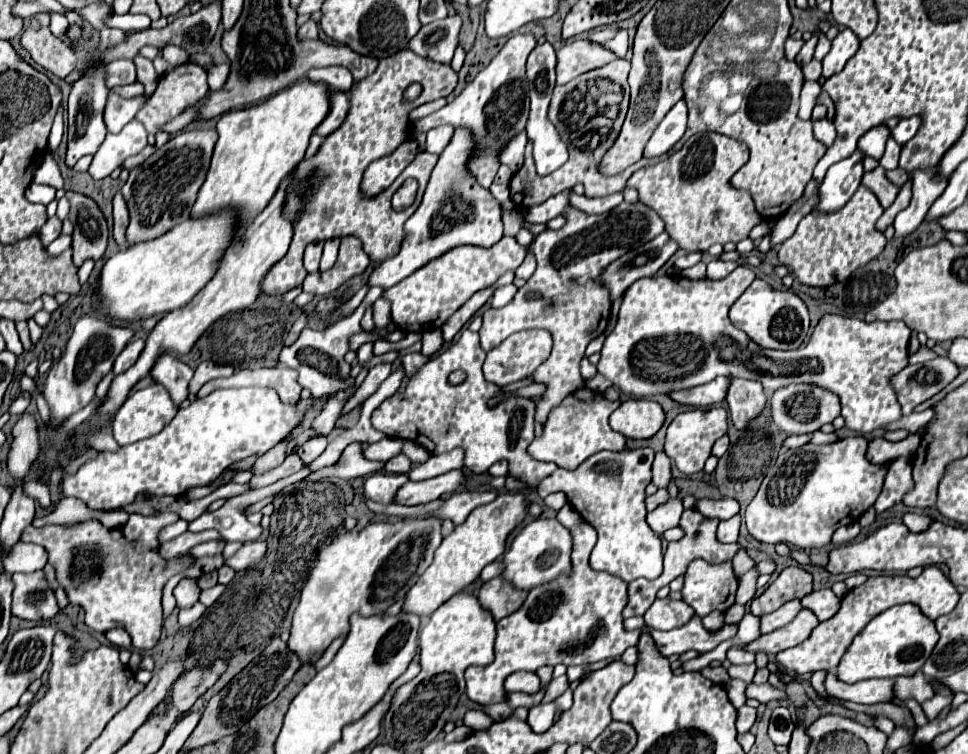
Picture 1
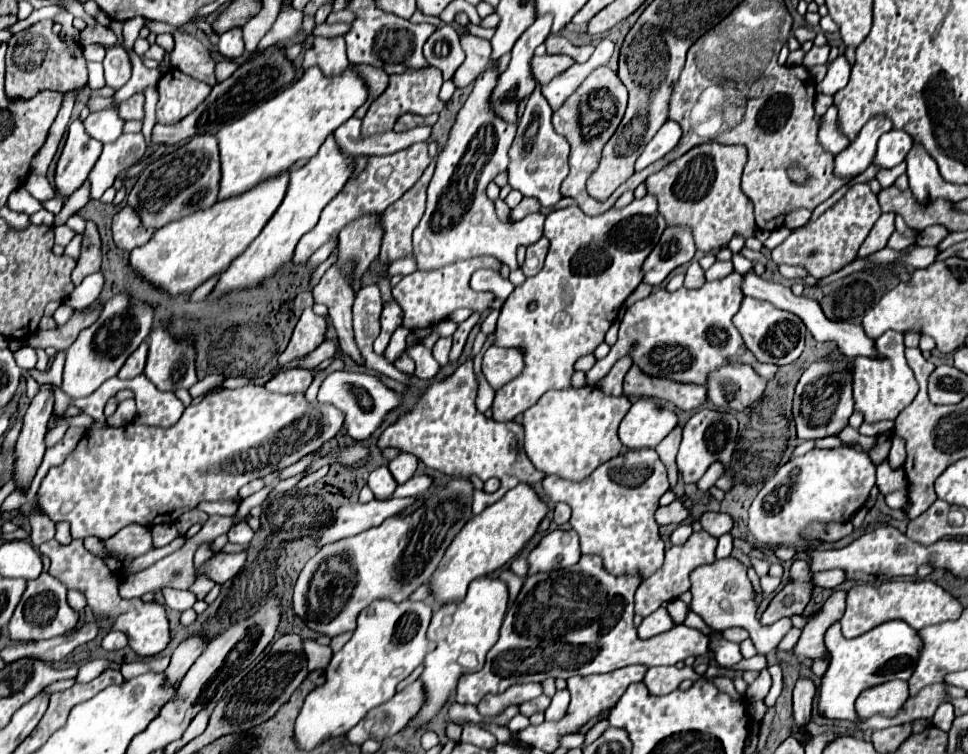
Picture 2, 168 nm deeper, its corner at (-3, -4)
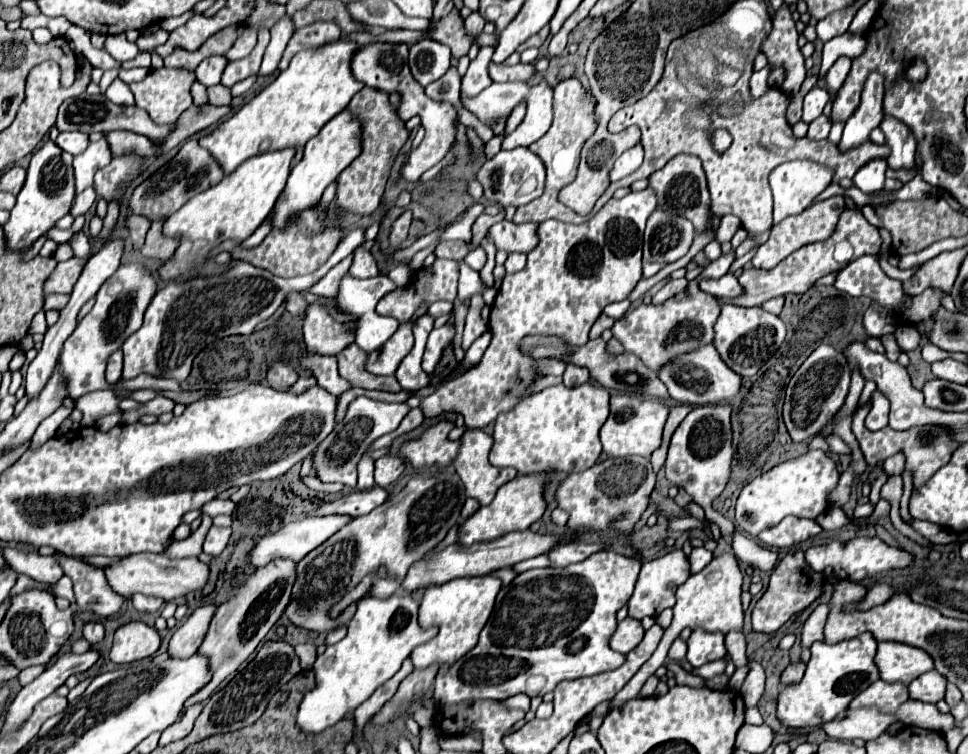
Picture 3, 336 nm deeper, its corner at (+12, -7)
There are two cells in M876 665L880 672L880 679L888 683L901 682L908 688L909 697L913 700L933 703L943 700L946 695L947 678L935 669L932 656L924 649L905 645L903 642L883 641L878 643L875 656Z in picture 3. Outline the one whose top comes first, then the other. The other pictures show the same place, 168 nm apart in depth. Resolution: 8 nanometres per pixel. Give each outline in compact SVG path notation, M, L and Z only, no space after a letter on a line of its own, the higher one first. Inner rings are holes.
M903 642L878 643L875 656L880 679L888 683L901 682L905 687L921 674L935 670L932 656L924 649L905 645Z
M935 669L913 679L907 688L911 699L935 705L945 697L947 684L947 678Z

